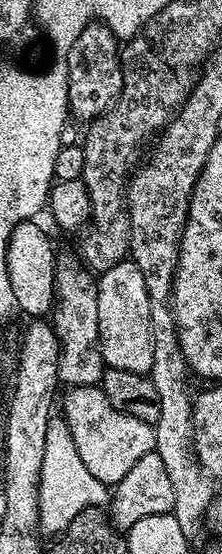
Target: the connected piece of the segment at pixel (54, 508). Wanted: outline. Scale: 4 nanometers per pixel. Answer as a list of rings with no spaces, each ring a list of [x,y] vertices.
[[[63,417],[48,420],[46,429],[45,453],[40,469],[39,490],[36,496],[37,509],[40,514],[39,530],[49,531],[52,537],[59,536],[87,507],[104,507],[110,499],[109,484],[98,481],[90,469],[78,457],[78,449],[74,449],[74,441],[70,437],[68,422]]]

